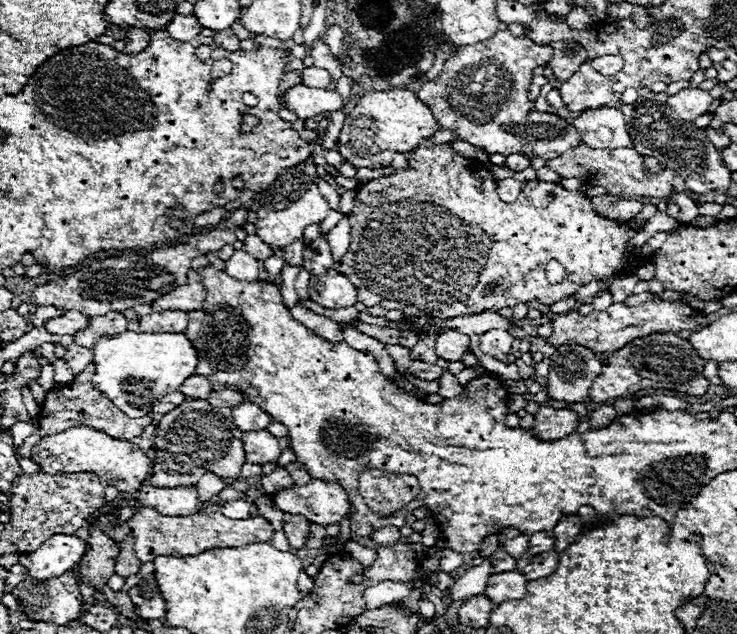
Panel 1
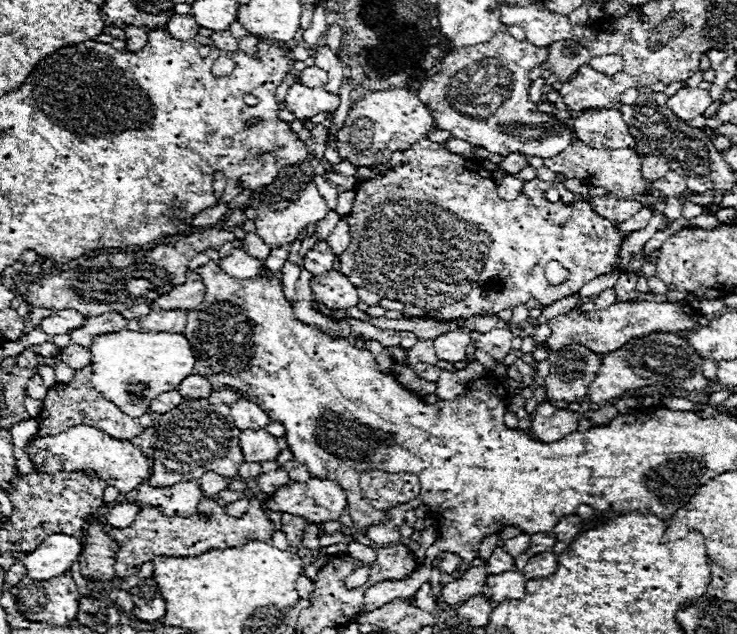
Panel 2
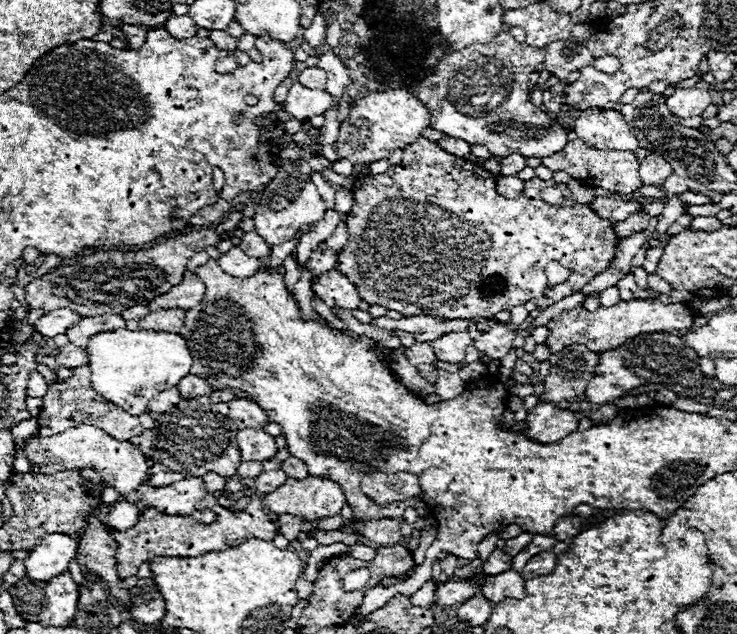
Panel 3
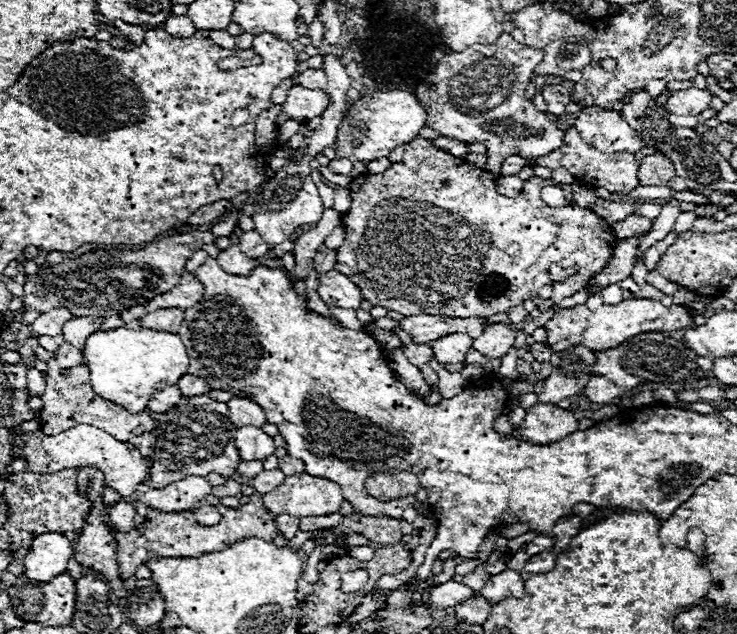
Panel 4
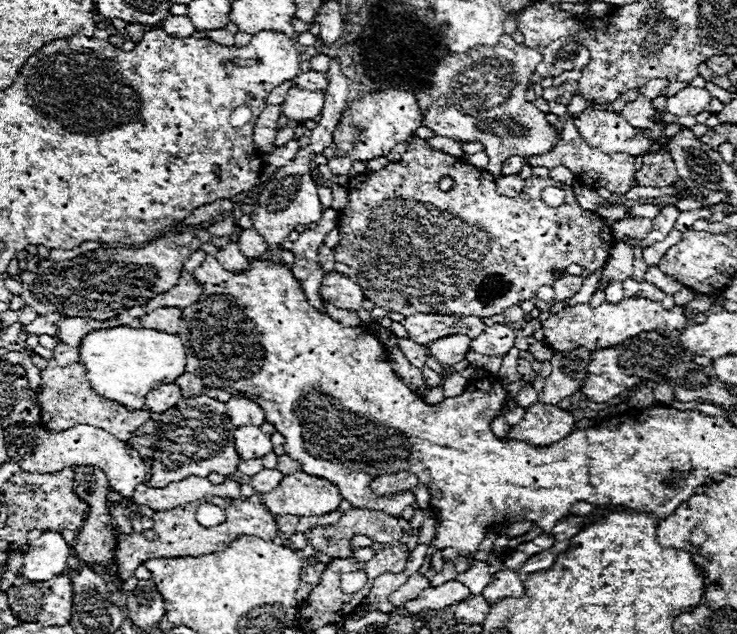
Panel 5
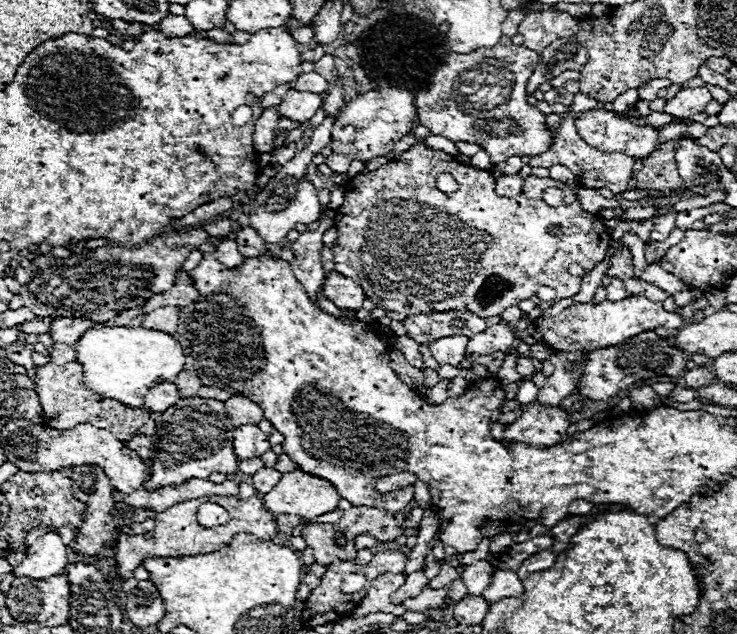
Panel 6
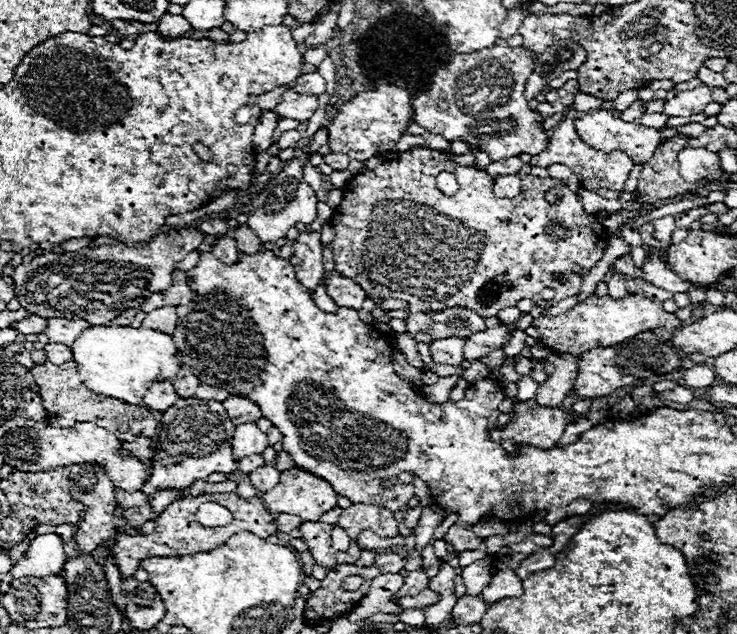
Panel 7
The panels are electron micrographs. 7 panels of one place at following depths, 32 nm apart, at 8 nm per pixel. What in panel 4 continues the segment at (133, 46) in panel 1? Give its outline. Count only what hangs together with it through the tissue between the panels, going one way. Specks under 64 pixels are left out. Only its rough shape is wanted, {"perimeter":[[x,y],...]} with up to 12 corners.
{"perimeter":[[122,22],[114,26],[124,34],[130,44],[144,42],[146,28],[126,26]]}

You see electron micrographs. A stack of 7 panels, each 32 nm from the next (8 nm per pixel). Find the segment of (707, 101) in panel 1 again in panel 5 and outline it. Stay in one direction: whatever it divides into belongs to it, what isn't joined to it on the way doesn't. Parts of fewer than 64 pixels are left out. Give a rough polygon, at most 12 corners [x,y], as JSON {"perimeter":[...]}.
{"perimeter":[[684,88],[666,102],[666,112],[696,116],[712,96],[706,88]]}

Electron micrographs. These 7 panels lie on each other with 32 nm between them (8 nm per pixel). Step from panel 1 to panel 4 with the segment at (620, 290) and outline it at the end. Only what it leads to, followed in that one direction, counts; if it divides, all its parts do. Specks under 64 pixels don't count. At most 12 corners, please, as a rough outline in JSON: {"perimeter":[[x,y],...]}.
{"perimeter":[[632,276],[618,282],[622,298],[652,298],[664,294],[650,284],[638,286]]}

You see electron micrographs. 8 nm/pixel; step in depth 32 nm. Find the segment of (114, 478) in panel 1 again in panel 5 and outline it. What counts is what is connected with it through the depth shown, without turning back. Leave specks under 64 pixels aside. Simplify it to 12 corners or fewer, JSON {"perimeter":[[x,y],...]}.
{"perimeter":[[90,424],[64,432],[6,428],[26,472],[96,466],[132,496],[150,468],[138,450]]}

